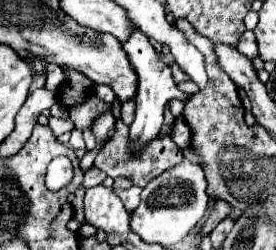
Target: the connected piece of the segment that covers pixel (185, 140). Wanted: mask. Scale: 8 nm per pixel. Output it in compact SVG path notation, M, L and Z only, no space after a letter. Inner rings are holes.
M176 118L171 129L171 137L176 145L181 149L187 148L191 142L191 135L191 130L186 122L182 118Z

